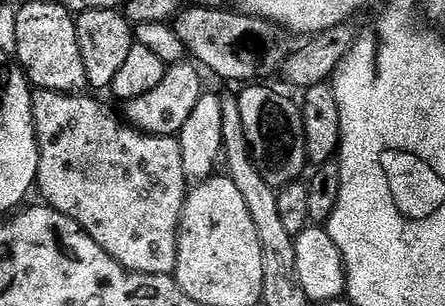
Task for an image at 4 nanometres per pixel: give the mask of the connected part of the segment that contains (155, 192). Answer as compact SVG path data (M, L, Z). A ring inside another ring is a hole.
M36 89L31 96L31 121L35 128L35 144L39 147L39 159L35 169L34 189L39 189L39 194L46 205L52 206L57 212L69 216L74 222L89 235L92 240L106 252L113 260L117 261L124 269L142 274L166 274L173 266L173 246L167 237L174 235L177 230L177 211L180 209L181 199L185 194L185 175L182 168L182 154L179 151L178 141L174 137L161 134L145 134L136 130L122 117L119 118L103 102L95 98L86 98L83 92L64 92L62 90Z

